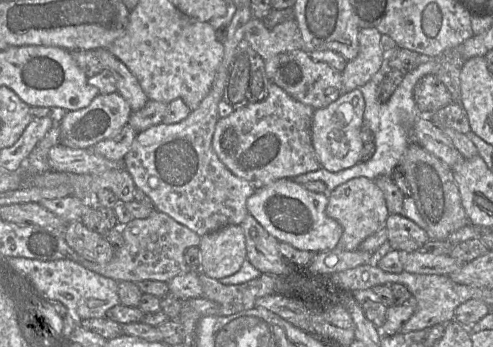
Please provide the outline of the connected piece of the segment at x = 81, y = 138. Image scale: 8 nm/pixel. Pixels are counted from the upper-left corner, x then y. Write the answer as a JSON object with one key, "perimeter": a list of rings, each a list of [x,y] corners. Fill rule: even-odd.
{"perimeter":[[[118,93],[99,94],[85,108],[66,111],[60,120],[60,144],[75,149],[92,149],[98,142],[113,138],[128,124],[132,110]]]}

